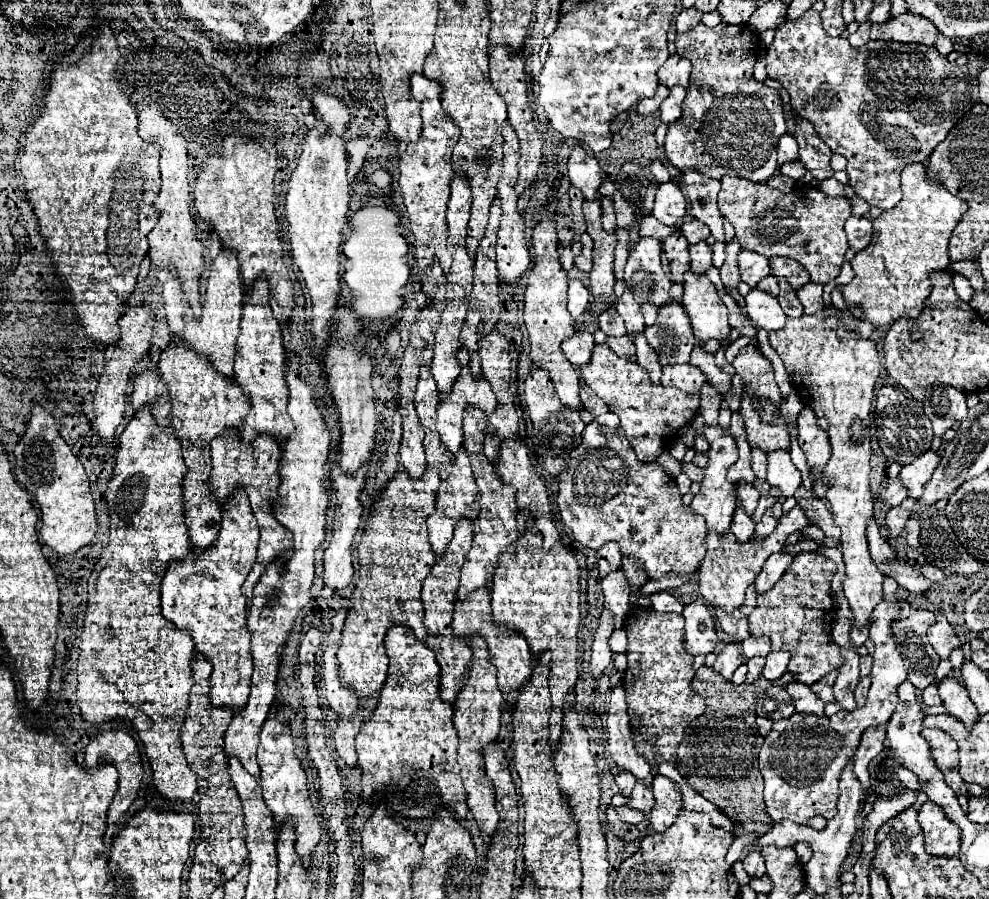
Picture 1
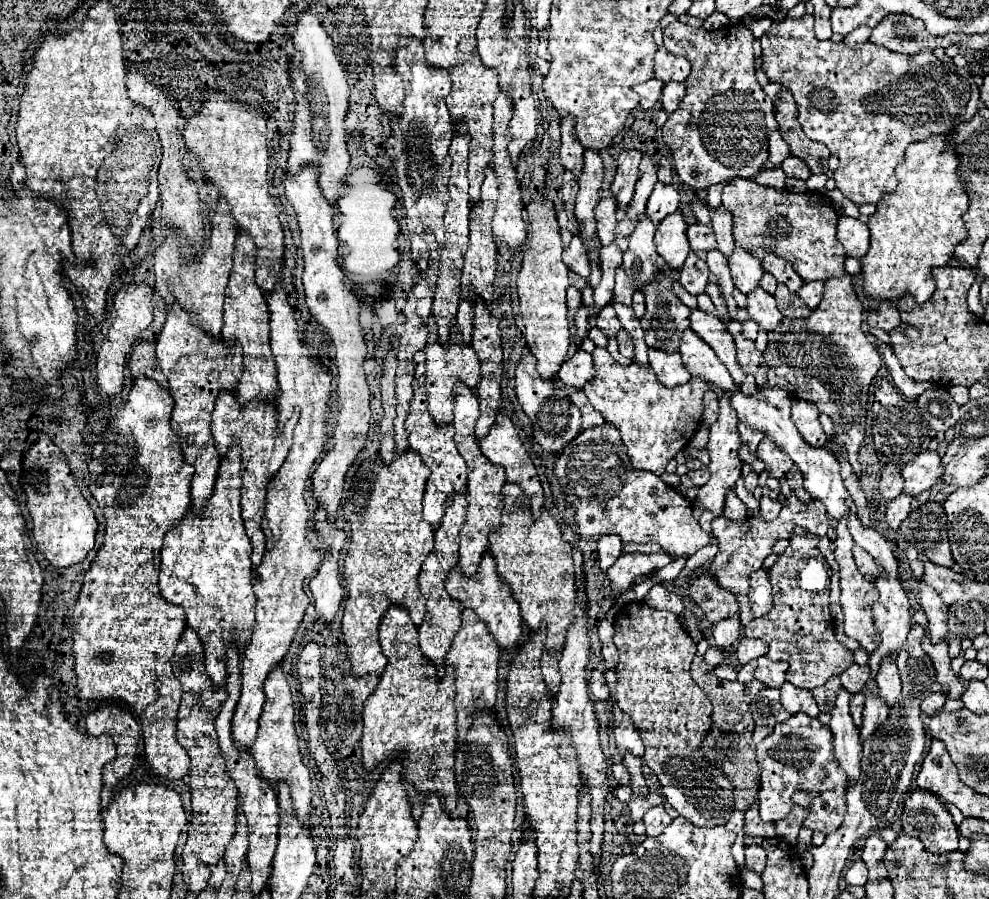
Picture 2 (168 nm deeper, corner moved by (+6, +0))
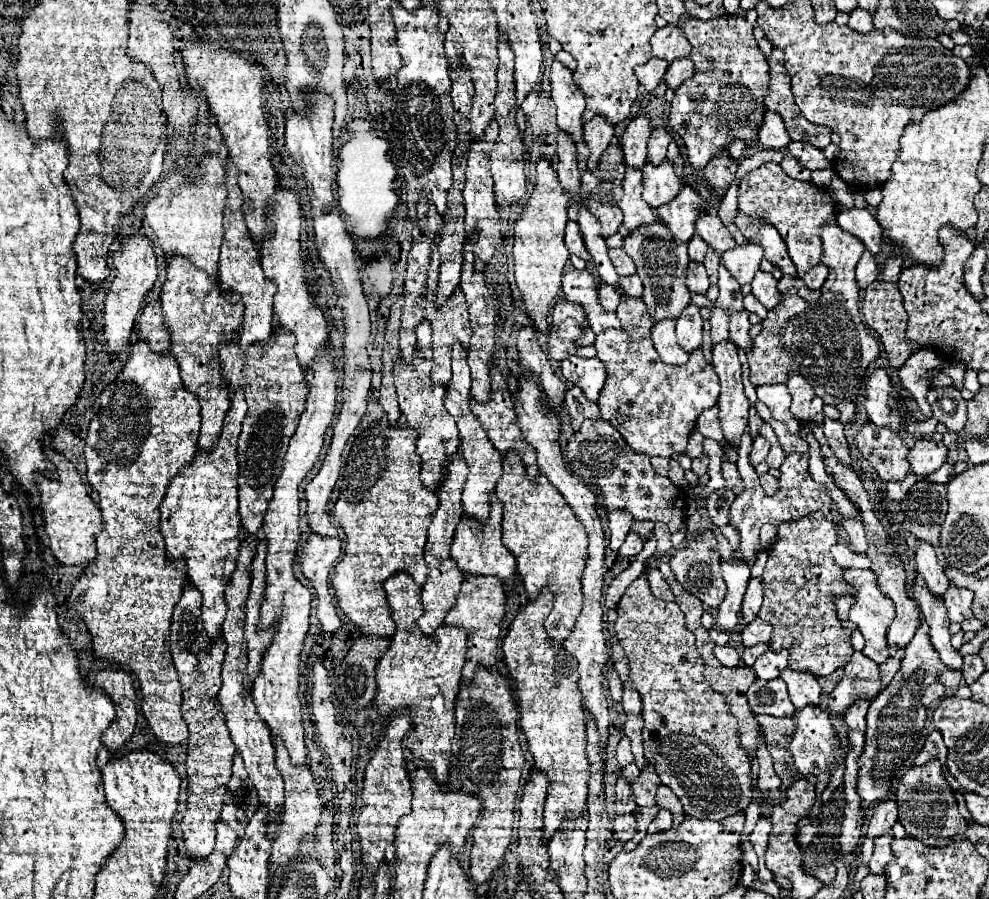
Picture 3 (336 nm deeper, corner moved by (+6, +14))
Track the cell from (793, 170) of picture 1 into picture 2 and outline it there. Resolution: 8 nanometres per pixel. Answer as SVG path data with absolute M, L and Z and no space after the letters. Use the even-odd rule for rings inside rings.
M787 157L781 163L781 169L785 171L787 177L797 177L797 179L809 179L811 177L809 167L801 159L797 159L797 157Z

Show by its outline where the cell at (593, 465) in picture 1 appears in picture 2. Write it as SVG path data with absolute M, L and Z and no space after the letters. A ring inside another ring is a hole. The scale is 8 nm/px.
M603 423L599 427L589 427L585 429L561 455L557 457L555 463L555 477L559 479L561 491L567 497L567 503L573 507L573 517L579 527L579 537L585 541L597 541L601 535L619 535L623 541L633 541L633 543L647 543L655 541L661 545L665 553L669 553L673 559L679 557L689 557L697 549L705 547L711 541L711 533L705 533L697 519L691 513L691 503L675 489L665 485L655 473L649 471L639 471L629 463L627 449L619 437L617 427L613 423Z

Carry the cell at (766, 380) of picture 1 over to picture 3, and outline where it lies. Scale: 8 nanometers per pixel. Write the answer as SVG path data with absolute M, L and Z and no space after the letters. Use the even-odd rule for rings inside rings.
M745 309L729 315L729 335L731 335L733 343L737 343L745 351L749 351L749 345L751 345L751 339L749 339L749 313Z

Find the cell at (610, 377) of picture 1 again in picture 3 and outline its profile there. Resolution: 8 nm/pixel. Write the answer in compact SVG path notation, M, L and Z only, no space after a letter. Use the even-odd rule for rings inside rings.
M607 329L597 335L595 349L607 367L607 383L597 403L601 417L625 437L635 453L649 457L683 453L697 417L719 399L717 375L711 363L705 361L701 347L691 353L685 365L667 365L661 361L649 337L633 341L621 329Z

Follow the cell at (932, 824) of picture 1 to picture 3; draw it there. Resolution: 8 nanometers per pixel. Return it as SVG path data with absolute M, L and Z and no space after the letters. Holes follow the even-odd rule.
M933 759L921 767L911 767L897 785L897 805L899 817L897 821L905 827L909 837L925 841L927 847L937 847L937 837L953 839L955 835L967 829L967 821L957 811L955 793L945 781L939 759Z

